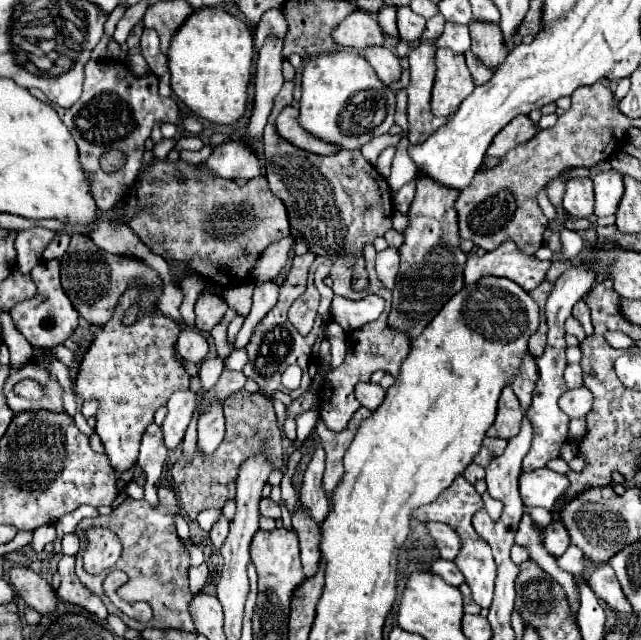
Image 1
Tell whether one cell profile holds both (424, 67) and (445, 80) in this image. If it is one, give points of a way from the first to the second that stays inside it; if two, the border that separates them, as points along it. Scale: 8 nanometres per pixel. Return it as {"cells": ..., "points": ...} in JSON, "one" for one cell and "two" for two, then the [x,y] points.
{"cells":"two","points":[[437,48],[435,57],[437,70],[431,95],[431,109],[436,116],[450,117]]}

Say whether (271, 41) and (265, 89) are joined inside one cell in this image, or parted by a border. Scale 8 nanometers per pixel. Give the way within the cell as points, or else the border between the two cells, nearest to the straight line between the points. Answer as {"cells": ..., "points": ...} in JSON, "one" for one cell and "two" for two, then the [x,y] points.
{"cells":"one","points":[[271,52]]}

